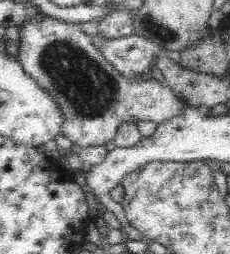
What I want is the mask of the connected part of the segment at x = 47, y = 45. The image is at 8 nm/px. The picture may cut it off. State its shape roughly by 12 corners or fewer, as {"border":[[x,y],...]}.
{"border":[[80,24],[18,26],[16,60],[61,136],[104,146],[187,105],[149,71],[113,67]]}

